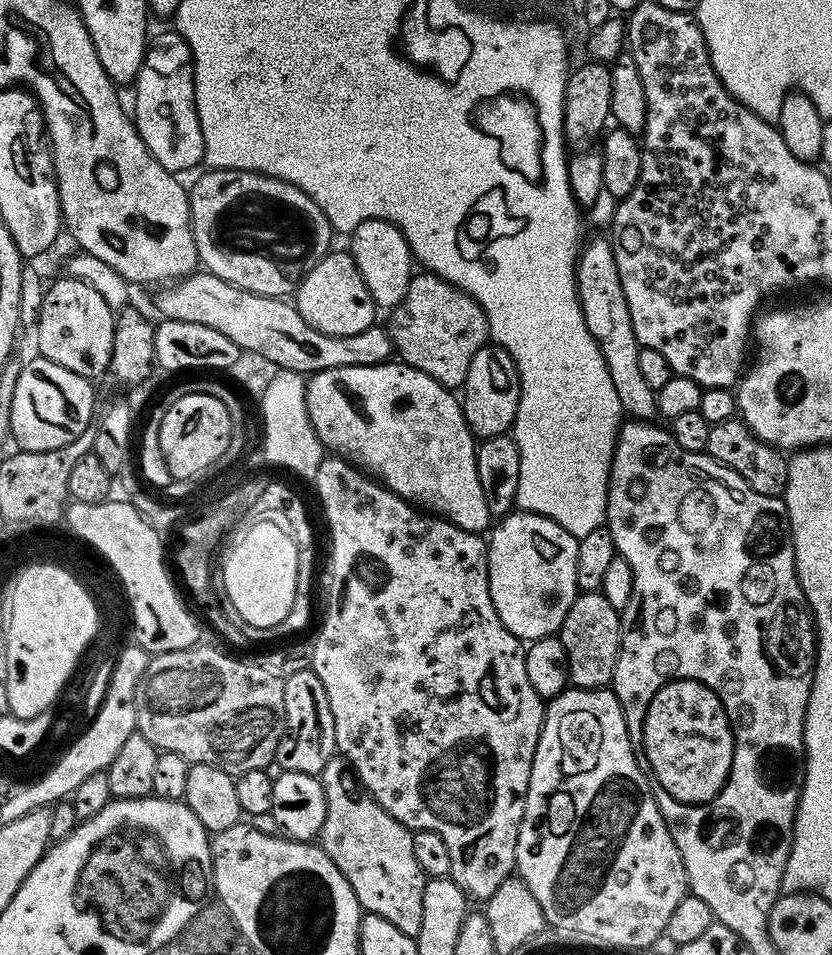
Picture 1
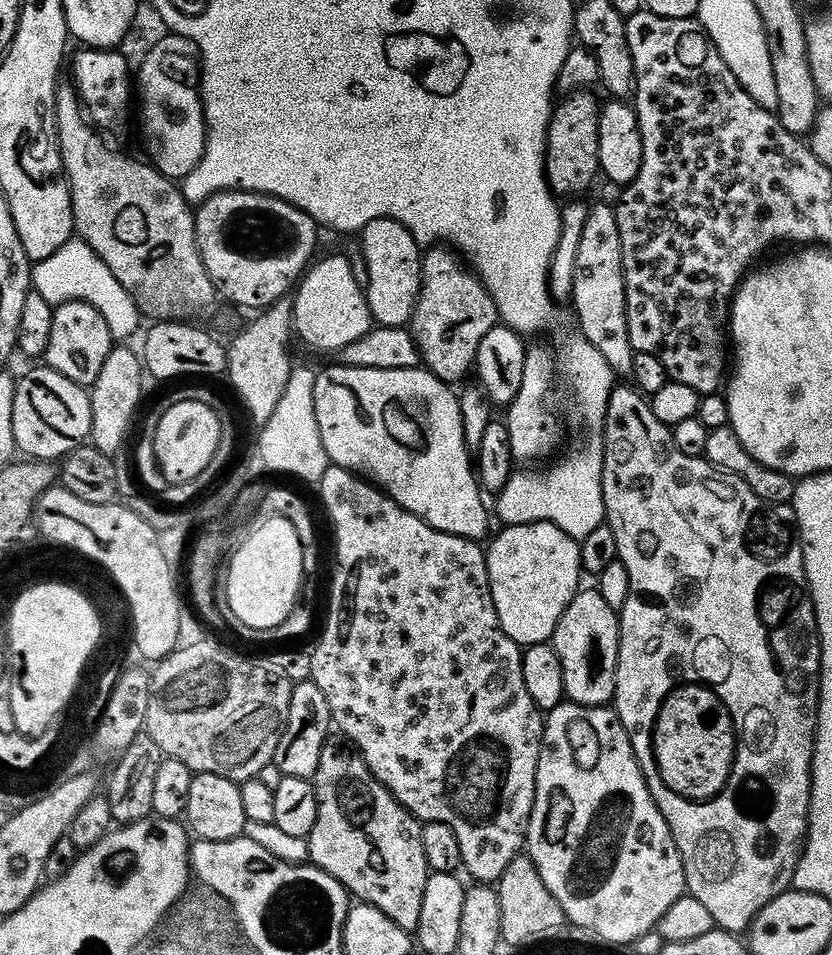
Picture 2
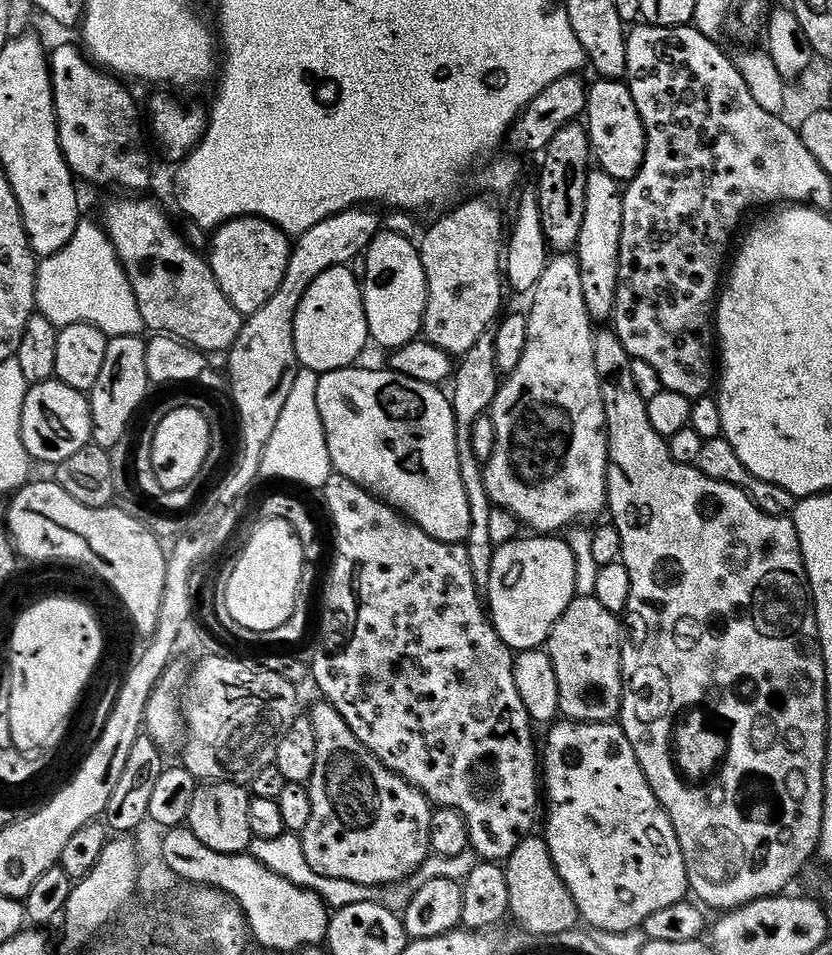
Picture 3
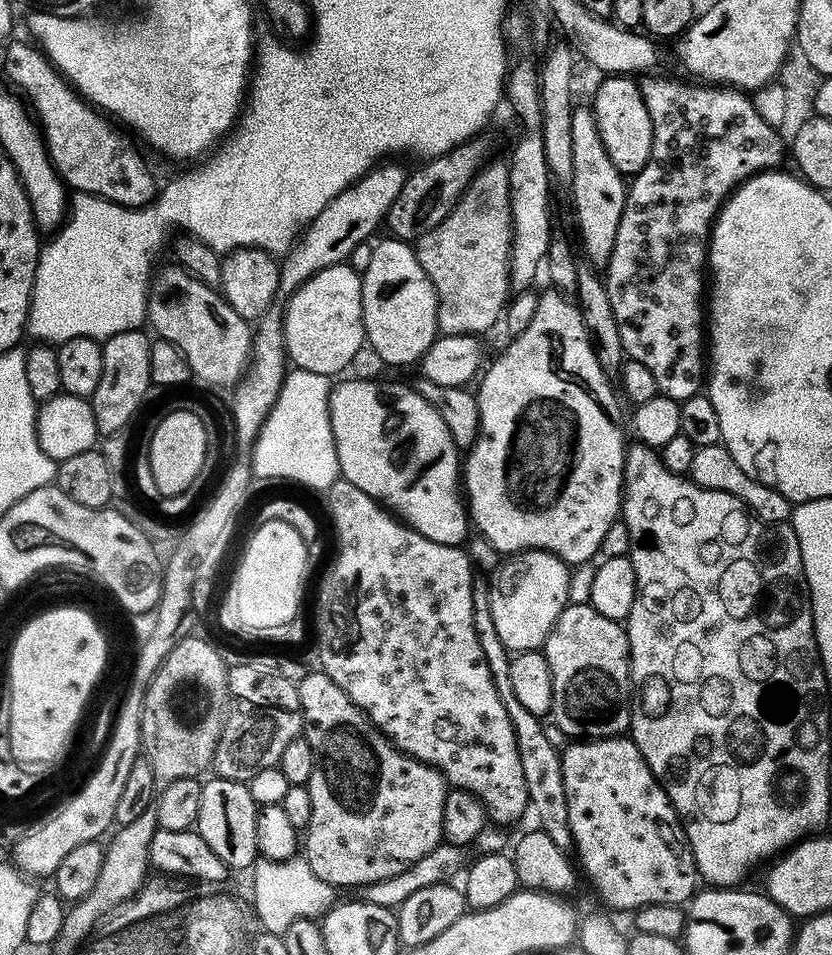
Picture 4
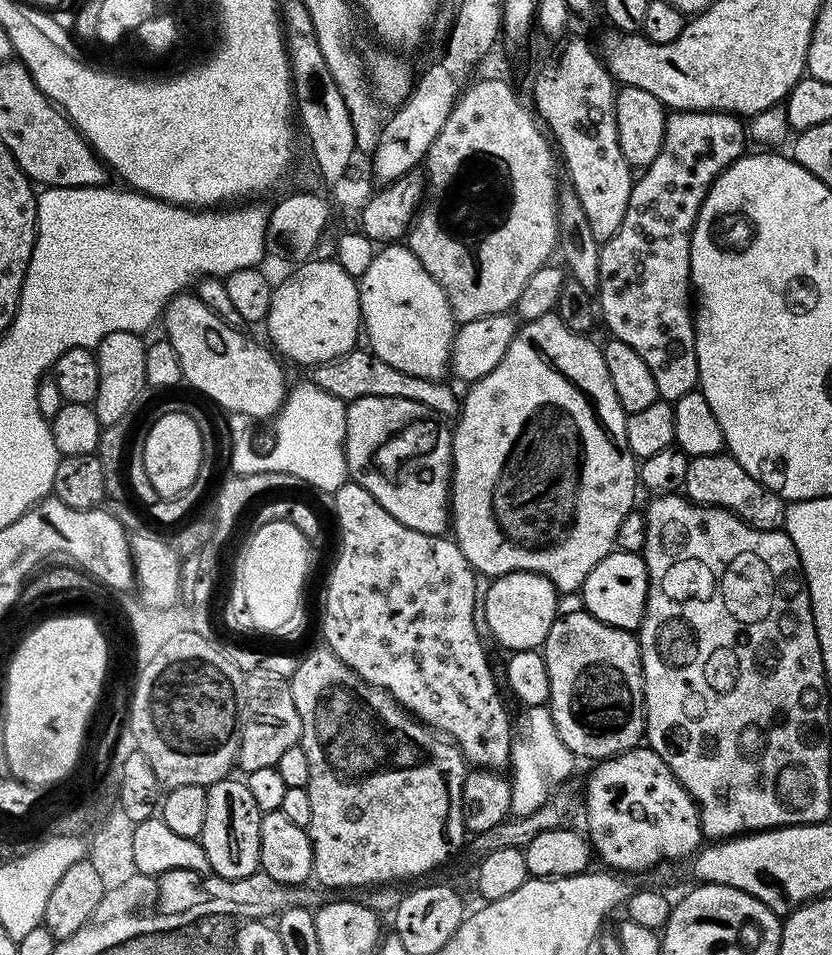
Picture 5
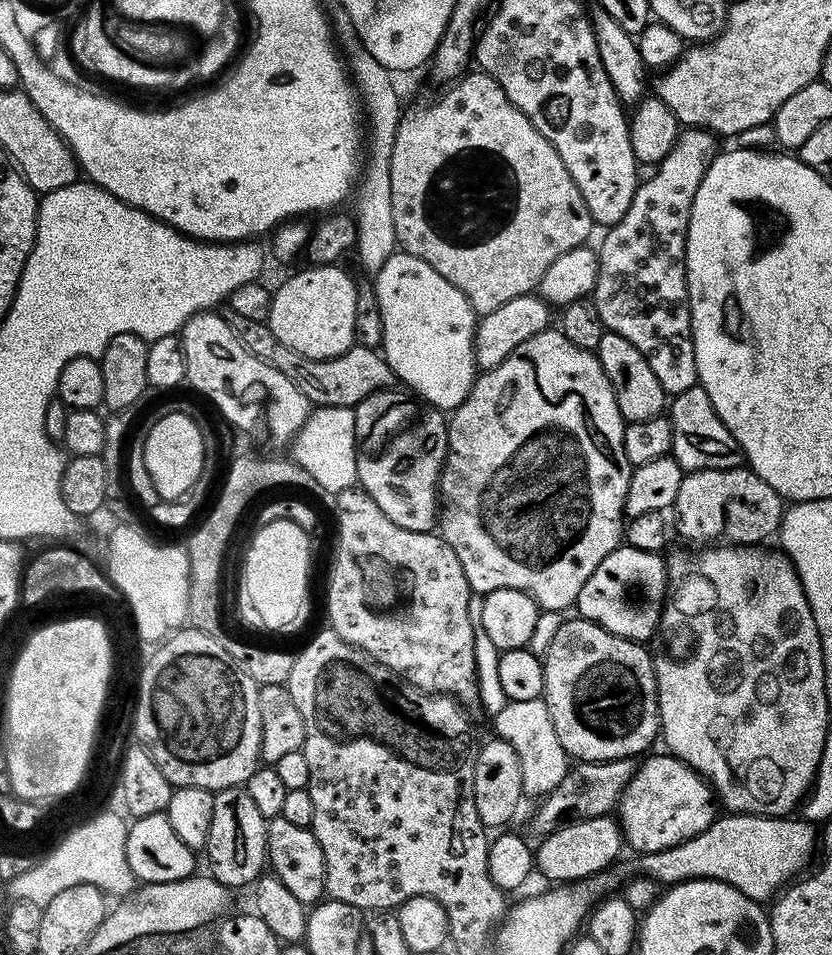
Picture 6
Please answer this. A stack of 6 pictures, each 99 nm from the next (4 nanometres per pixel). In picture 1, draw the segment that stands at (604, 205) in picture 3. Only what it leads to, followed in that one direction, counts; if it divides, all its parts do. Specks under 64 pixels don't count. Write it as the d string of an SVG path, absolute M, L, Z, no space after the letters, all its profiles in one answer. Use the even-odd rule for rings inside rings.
M611 239L592 240L589 244L587 241L581 247L580 259L576 261L576 293L582 306L582 318L586 318L586 330L590 330L594 342L598 342L598 350L602 350L606 370L610 370L610 379L613 380L614 390L618 394L621 413L632 420L651 421L657 415L656 393L650 390L638 367L641 347L634 334L634 322L630 322L630 306L626 306L626 294L622 294L622 278L618 278L618 262L614 262Z

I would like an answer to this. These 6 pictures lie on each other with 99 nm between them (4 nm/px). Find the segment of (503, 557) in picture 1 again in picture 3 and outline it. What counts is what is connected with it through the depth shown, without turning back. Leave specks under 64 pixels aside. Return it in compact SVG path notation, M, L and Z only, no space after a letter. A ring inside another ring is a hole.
M524 534L517 540L497 543L490 562L489 584L486 589L486 611L492 621L498 638L513 650L538 648L547 641L554 622L566 610L572 597L577 595L576 560L577 553L572 551L567 539L560 534Z

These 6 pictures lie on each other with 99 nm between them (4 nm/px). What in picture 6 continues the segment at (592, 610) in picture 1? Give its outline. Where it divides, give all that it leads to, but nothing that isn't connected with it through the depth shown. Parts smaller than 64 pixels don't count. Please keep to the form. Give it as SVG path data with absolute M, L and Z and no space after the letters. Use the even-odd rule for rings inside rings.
M575 619L558 625L556 633L548 640L548 649L542 652L544 662L542 699L548 707L550 720L558 741L561 742L562 750L576 762L639 757L649 751L647 748L655 740L657 743L660 730L652 653L643 643L622 638L598 626L592 620Z

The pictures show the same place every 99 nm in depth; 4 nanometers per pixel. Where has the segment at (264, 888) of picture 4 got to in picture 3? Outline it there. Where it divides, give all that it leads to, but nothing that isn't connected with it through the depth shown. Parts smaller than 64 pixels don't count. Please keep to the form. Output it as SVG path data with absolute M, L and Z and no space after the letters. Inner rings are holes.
M286 830L274 838L258 838L253 836L251 842L248 843L247 851L258 862L262 862L262 866L274 870L274 874L278 874L298 886L309 888L312 892L317 892L324 899L329 909L335 910L346 906L350 902L362 902L365 900L375 904L380 903L382 906L386 906L386 910L400 914L403 913L404 907L408 905L410 888L407 888L409 885L404 882L377 886L374 884L350 882L346 878L316 876L314 870L310 870L309 864L306 863L306 854L302 854L302 842L297 833Z

